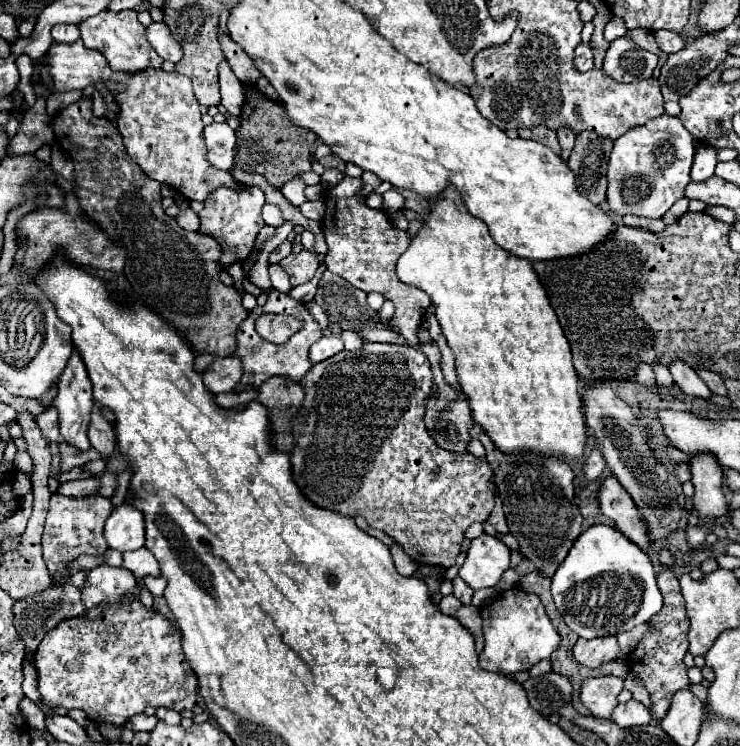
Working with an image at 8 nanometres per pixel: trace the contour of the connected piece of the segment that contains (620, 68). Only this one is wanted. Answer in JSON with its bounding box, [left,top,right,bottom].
[603,37,657,83]

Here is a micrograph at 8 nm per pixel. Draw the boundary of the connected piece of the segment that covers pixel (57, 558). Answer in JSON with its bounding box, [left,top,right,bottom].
[42,495,113,575]

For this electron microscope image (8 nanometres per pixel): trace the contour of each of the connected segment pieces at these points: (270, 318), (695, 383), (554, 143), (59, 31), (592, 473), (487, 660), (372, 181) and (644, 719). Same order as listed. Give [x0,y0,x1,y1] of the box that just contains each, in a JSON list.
[[261,315,301,343],[671,365,711,399],[519,127,559,153],[51,25,79,43],[583,445,605,481],[479,587,559,673],[361,171,381,197],[611,701,651,727]]

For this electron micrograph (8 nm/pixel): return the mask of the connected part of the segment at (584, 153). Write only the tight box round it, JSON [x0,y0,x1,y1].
[567,133,613,205]

